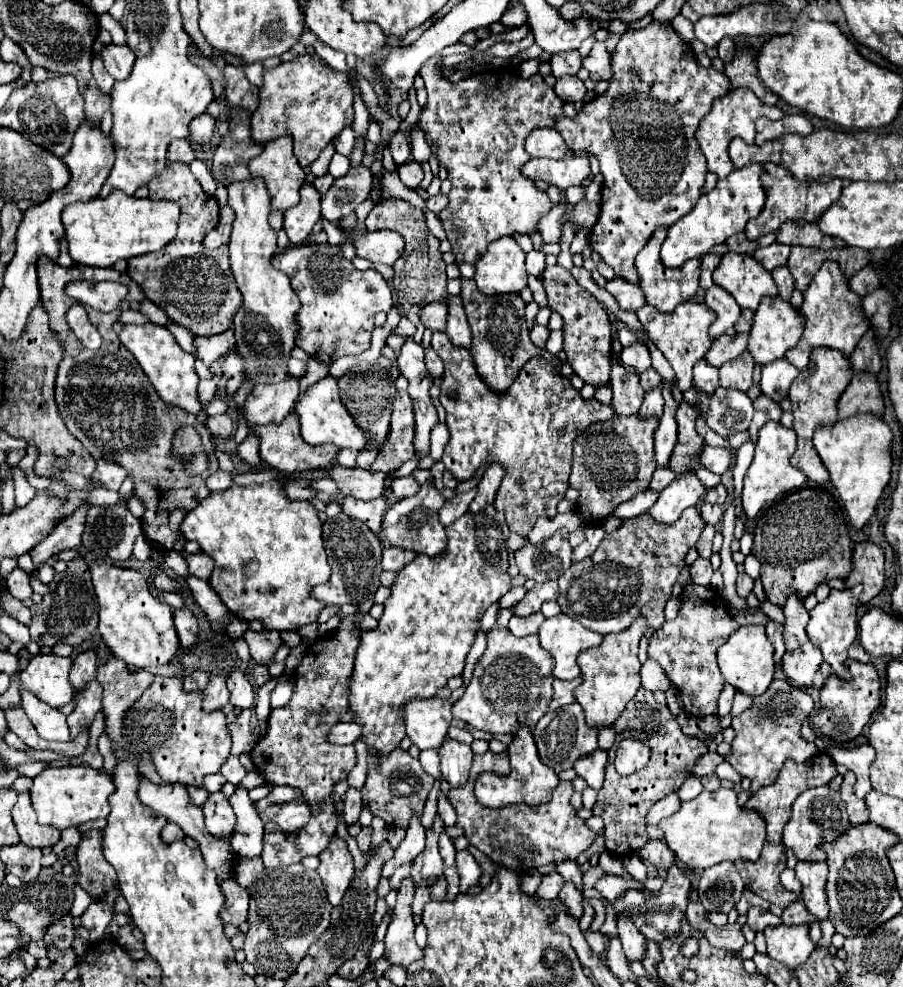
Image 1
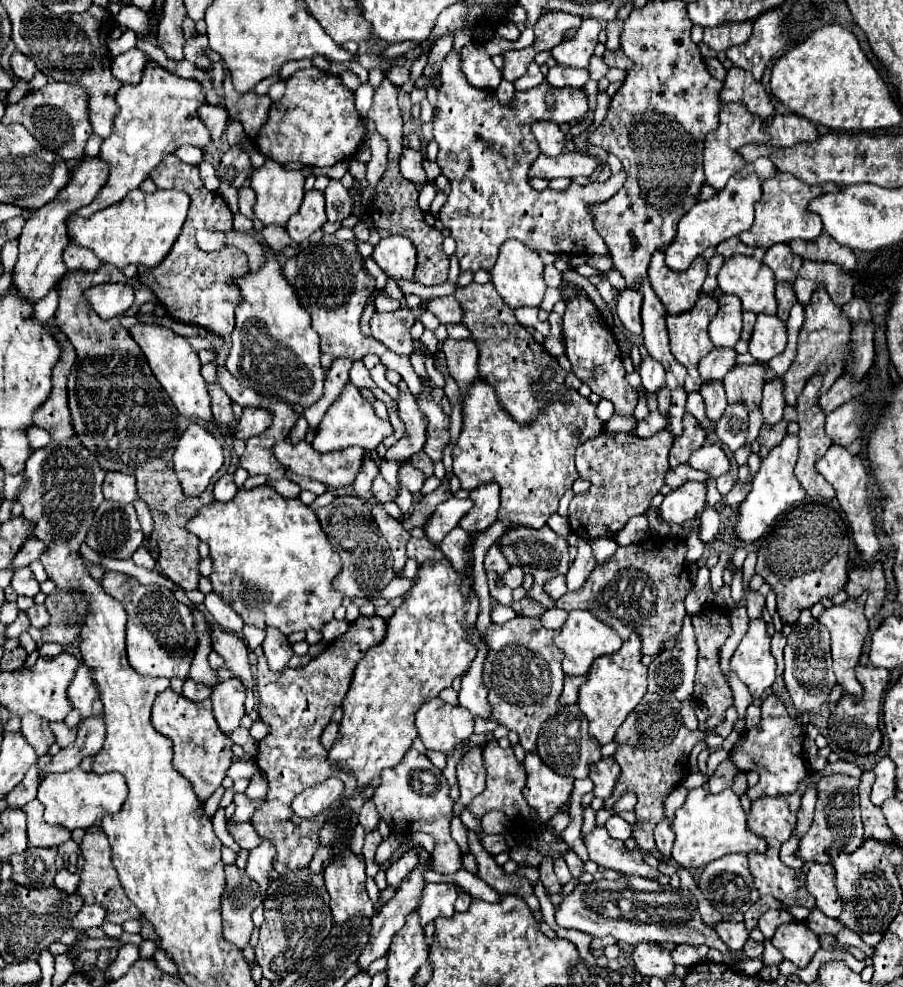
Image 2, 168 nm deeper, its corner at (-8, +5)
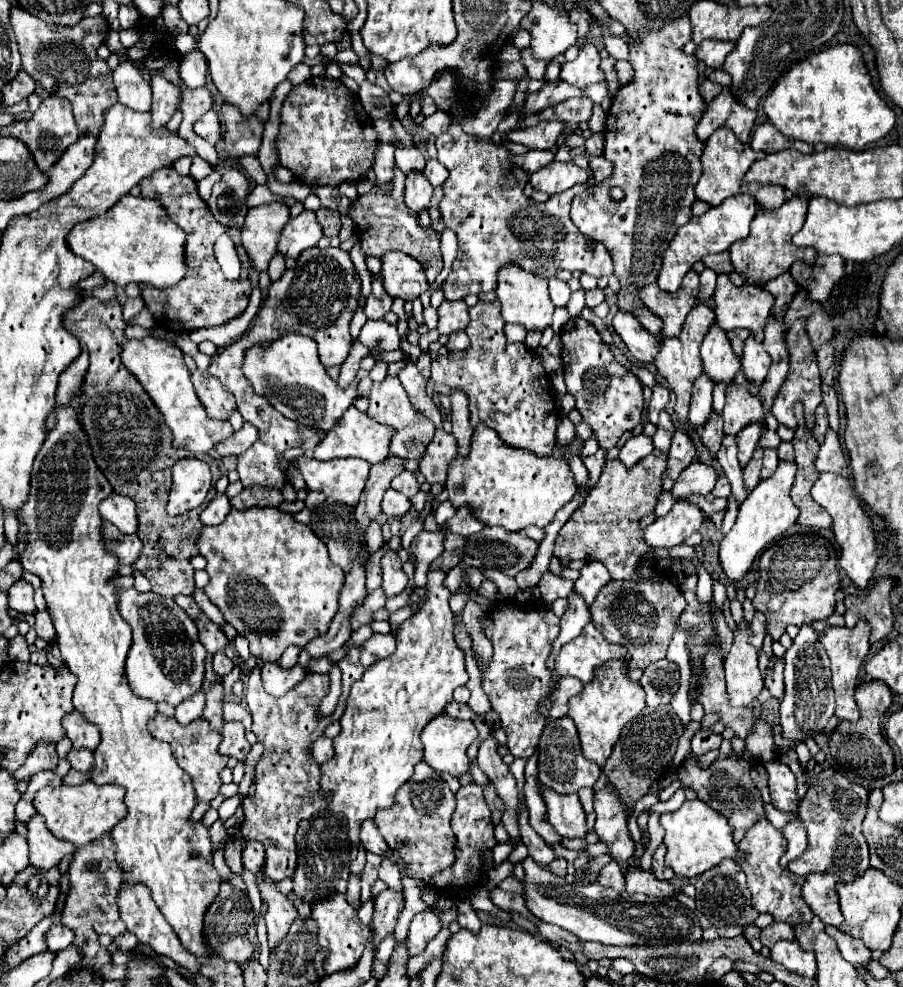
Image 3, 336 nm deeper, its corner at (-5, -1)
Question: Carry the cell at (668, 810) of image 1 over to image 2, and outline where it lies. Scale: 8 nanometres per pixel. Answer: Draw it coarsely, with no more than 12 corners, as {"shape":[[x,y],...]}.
{"shape":[[669,822],[655,828],[657,850],[663,856],[671,856],[673,830]]}

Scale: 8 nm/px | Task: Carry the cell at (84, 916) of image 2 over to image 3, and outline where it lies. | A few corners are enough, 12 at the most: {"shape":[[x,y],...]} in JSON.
{"shape":[[52,926],[48,950],[58,952],[72,944],[74,932],[64,926]]}

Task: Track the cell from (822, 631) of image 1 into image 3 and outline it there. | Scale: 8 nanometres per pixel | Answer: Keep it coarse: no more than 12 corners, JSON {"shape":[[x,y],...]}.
{"shape":[[868,622],[828,628],[836,716],[860,718],[854,690],[870,650]]}

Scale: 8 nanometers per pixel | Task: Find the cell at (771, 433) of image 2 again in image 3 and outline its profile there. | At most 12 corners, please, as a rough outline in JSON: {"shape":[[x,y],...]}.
{"shape":[[764,450],[762,480],[776,470],[778,450]]}

